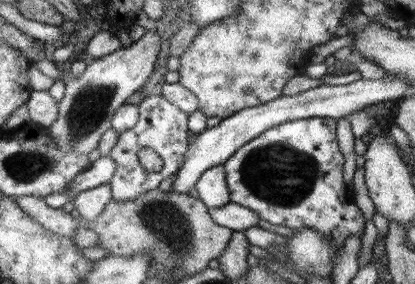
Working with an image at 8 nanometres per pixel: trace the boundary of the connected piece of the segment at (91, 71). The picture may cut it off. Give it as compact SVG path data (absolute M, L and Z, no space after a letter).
M146 31L129 48L120 47L104 57L87 61L87 67L81 76L73 76L68 71L64 74L65 95L59 102L58 117L50 128L46 128L50 138L53 138L63 153L70 150L84 155L97 148L102 134L111 127L114 113L125 104L126 98L144 86L148 76L152 74L152 64L159 50L158 31Z

